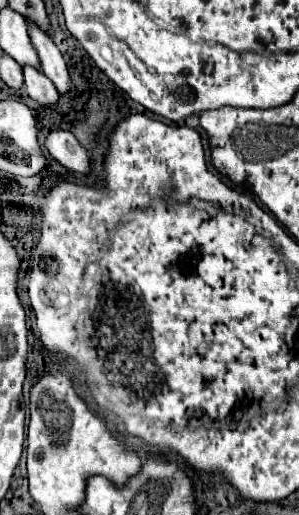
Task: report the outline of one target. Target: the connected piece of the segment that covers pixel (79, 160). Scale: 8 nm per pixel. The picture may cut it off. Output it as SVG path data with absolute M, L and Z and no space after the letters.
M51 130L45 138L45 150L67 170L73 170L77 174L89 172L89 158L85 148L67 130Z

